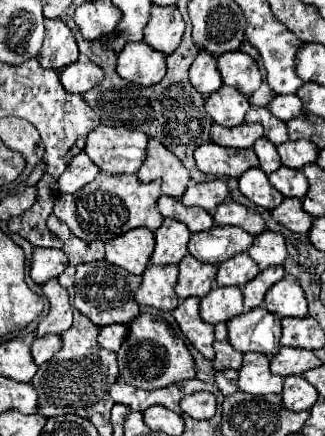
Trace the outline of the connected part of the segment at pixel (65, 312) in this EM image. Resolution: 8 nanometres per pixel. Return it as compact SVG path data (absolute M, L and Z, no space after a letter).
M50 279L48 283L42 285L44 295L50 301L50 311L48 315L38 323L36 333L38 335L48 335L48 333L64 333L72 325L72 307L68 301L68 293L60 287L58 279Z

